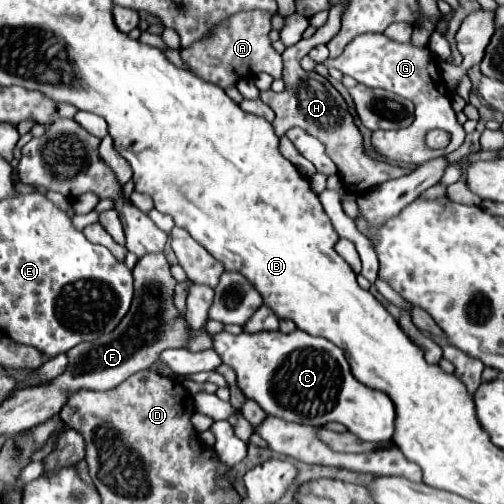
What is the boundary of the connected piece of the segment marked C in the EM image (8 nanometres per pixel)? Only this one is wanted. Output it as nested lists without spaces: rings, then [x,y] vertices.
[[[295,330],[291,334],[283,332],[259,332],[247,334],[241,332],[233,336],[221,332],[213,336],[213,350],[221,356],[223,364],[231,366],[237,374],[237,386],[247,398],[253,398],[267,414],[283,418],[287,422],[301,422],[311,426],[323,426],[327,422],[341,422],[363,442],[389,442],[395,432],[395,406],[391,398],[383,392],[371,390],[365,384],[357,382],[349,370],[337,370],[337,364],[347,364],[345,354],[339,346],[331,344],[325,338],[311,336],[307,332]]]

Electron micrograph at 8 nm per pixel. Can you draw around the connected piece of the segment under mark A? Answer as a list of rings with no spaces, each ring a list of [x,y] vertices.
[[[253,10],[245,14],[235,14],[233,18],[225,20],[217,30],[213,30],[213,38],[205,38],[185,50],[181,50],[181,58],[189,64],[191,72],[199,78],[217,84],[221,88],[235,86],[239,78],[257,76],[261,72],[267,72],[271,76],[281,78],[281,54],[277,54],[269,40],[271,30],[271,14]]]

